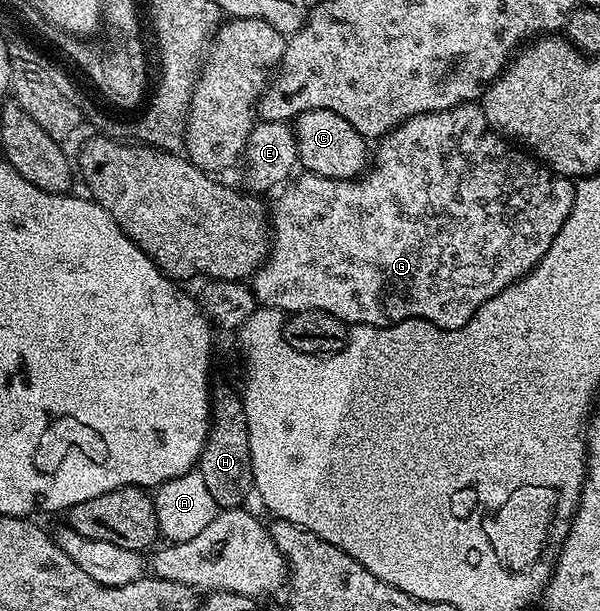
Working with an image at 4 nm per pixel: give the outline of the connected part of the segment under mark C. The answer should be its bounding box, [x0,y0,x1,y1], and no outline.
[292,110,370,180]

